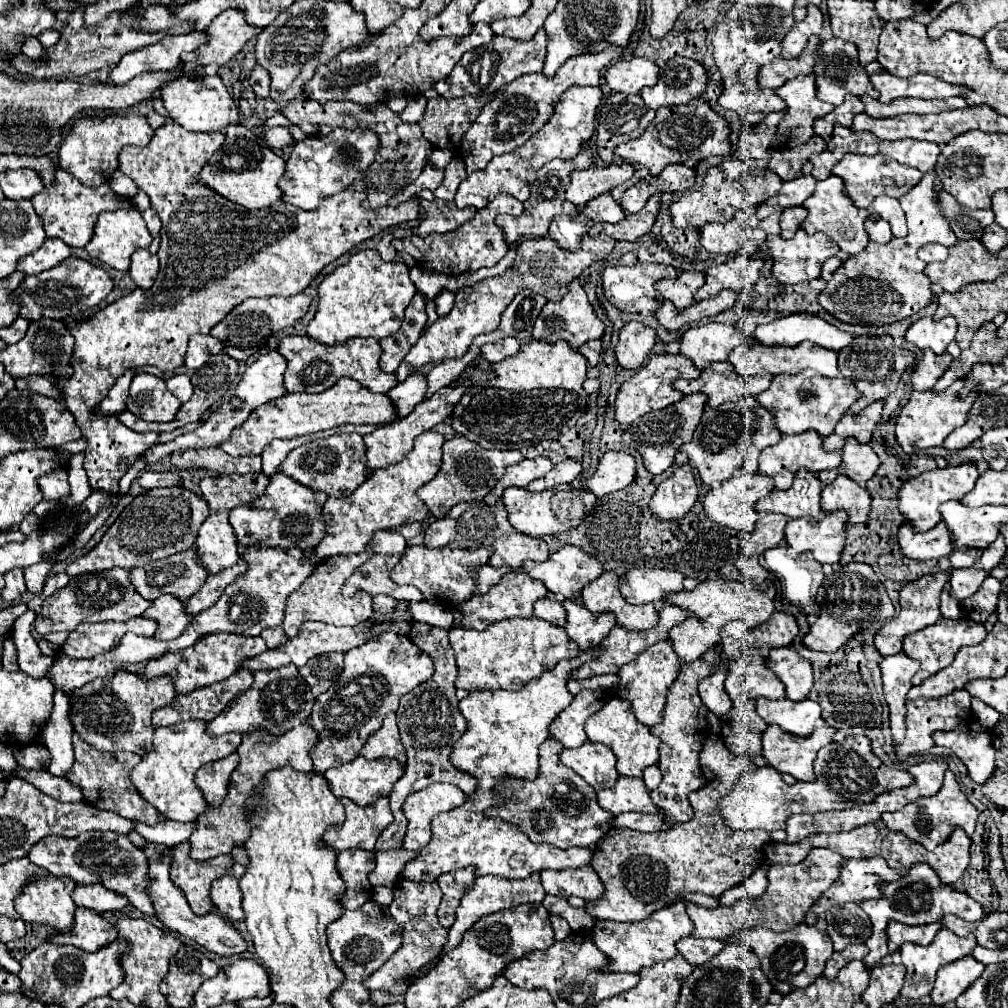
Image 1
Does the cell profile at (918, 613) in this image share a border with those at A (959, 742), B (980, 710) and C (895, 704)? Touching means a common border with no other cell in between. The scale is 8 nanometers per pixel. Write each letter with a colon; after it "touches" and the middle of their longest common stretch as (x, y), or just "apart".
A: apart
B: apart
C: touches (892, 653)

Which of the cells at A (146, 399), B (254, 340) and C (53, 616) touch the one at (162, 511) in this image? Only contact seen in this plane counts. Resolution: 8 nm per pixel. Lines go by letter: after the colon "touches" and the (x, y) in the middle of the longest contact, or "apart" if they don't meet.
A: apart
B: apart
C: touches (101, 571)

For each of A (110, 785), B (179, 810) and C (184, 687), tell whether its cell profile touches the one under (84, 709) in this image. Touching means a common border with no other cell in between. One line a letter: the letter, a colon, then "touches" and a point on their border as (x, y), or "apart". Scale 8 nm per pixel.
A: touches (100, 749)
B: touches (152, 744)
C: touches (161, 676)

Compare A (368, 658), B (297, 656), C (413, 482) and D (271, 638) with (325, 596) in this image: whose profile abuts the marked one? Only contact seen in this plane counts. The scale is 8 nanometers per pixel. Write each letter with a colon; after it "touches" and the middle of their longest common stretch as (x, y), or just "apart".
A: apart
B: touches (330, 624)
C: touches (343, 553)
D: touches (284, 632)

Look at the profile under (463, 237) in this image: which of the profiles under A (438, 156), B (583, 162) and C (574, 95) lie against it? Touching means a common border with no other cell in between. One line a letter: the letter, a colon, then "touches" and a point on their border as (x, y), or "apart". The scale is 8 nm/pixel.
A: apart
B: touches (507, 214)
C: touches (500, 193)

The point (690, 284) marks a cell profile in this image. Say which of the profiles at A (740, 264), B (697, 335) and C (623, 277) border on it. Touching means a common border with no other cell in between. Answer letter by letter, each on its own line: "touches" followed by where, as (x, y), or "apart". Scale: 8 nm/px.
A: touches (700, 287)
B: apart
C: touches (664, 278)

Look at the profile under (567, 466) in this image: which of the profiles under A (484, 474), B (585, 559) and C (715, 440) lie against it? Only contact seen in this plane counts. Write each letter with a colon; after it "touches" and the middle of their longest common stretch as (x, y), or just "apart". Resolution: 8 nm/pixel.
A: apart
B: apart
C: apart

